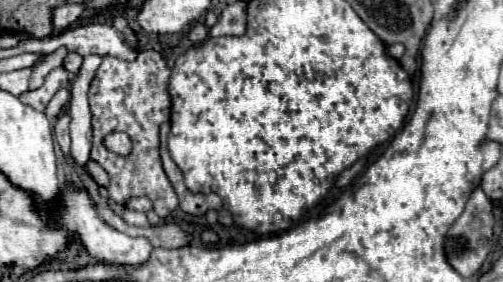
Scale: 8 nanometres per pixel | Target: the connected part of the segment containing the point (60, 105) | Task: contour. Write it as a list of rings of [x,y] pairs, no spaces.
[[[58,90],[56,96],[50,100],[50,104],[46,108],[46,116],[48,118],[56,118],[66,108],[68,100],[70,100],[70,90]]]

